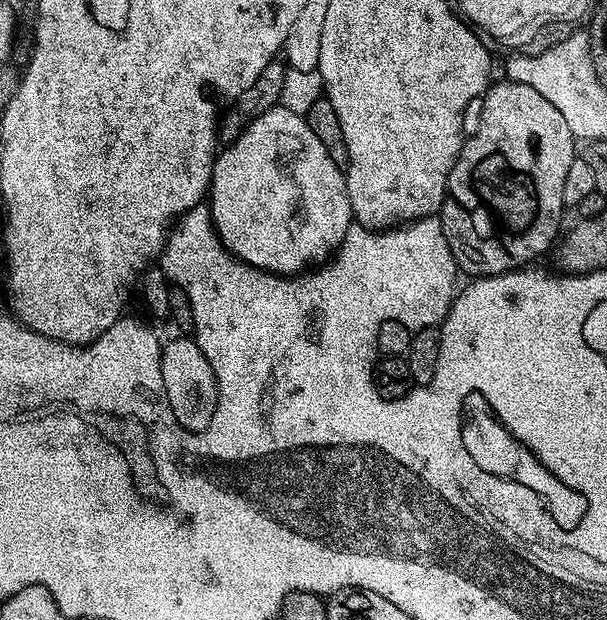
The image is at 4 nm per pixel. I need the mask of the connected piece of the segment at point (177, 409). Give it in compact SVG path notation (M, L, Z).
M175 338L169 343L167 340L160 352L162 385L166 385L166 401L170 401L170 409L174 409L174 417L178 425L185 427L189 433L205 431L214 417L216 408L214 369L210 369L210 361L206 361L206 353L202 353L195 338Z

